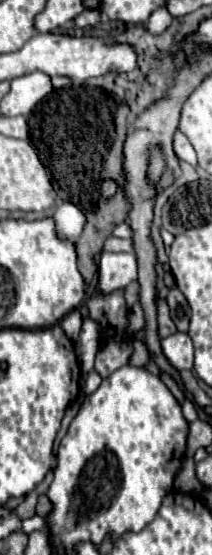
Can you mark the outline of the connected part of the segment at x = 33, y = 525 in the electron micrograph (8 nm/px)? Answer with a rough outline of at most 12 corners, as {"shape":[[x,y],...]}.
{"shape":[[34,517],[22,521],[22,531],[30,535],[44,527],[42,517]]}

